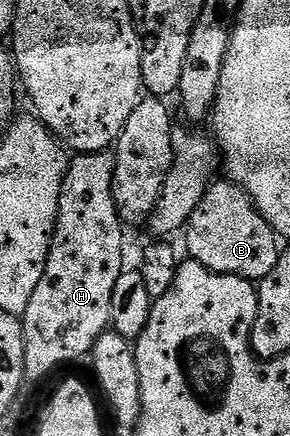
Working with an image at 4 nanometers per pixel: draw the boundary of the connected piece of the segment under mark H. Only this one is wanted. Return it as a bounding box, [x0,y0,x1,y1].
[20,150,126,381]

